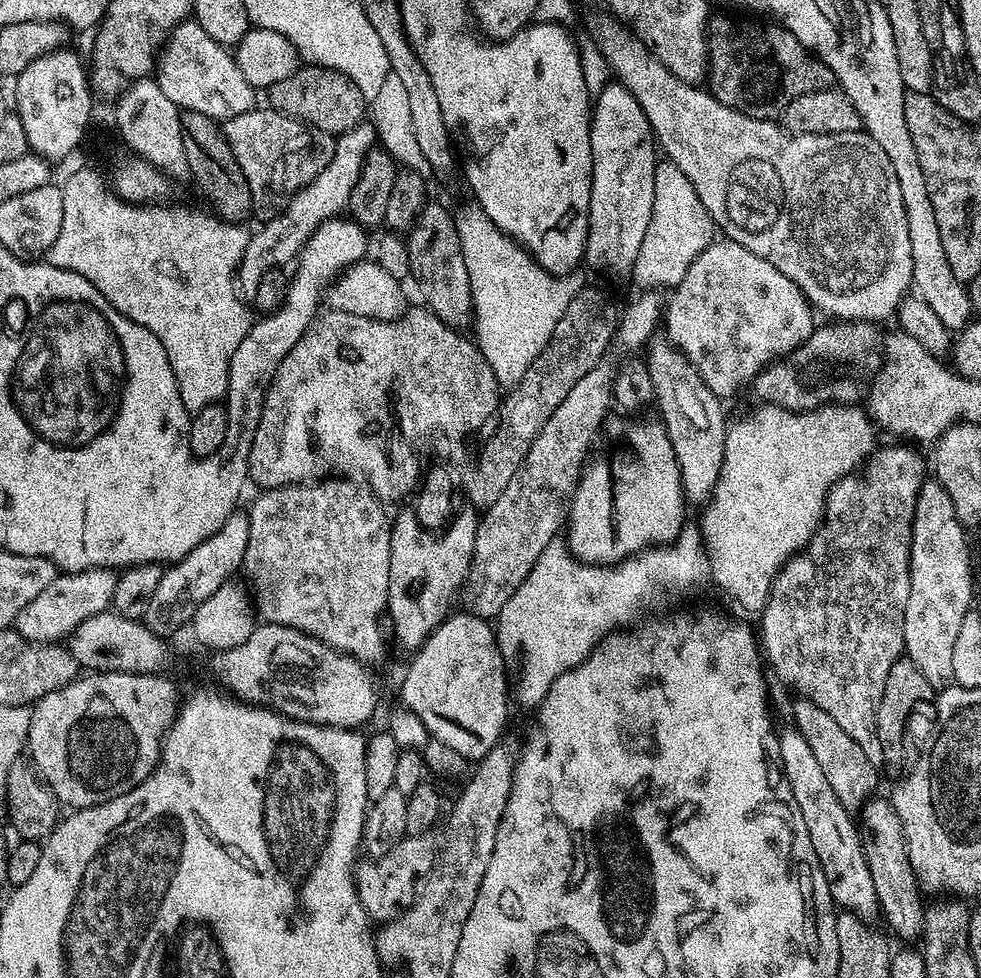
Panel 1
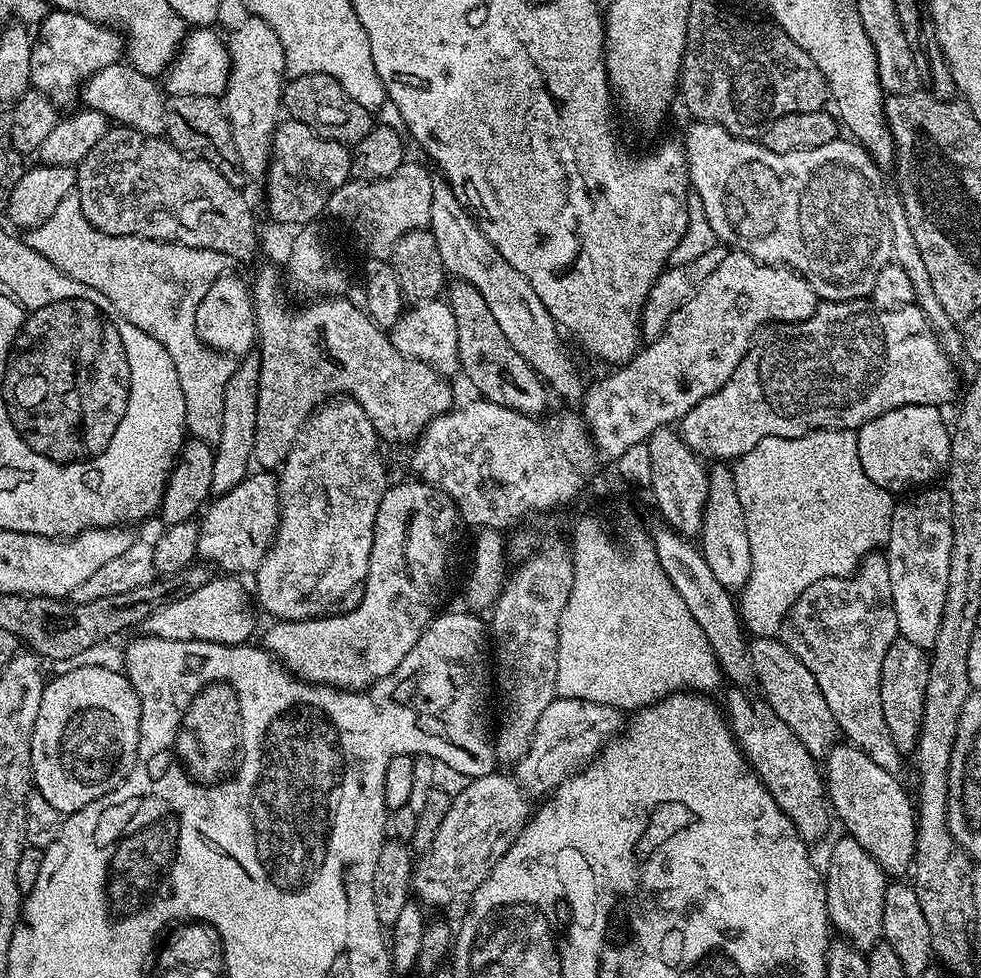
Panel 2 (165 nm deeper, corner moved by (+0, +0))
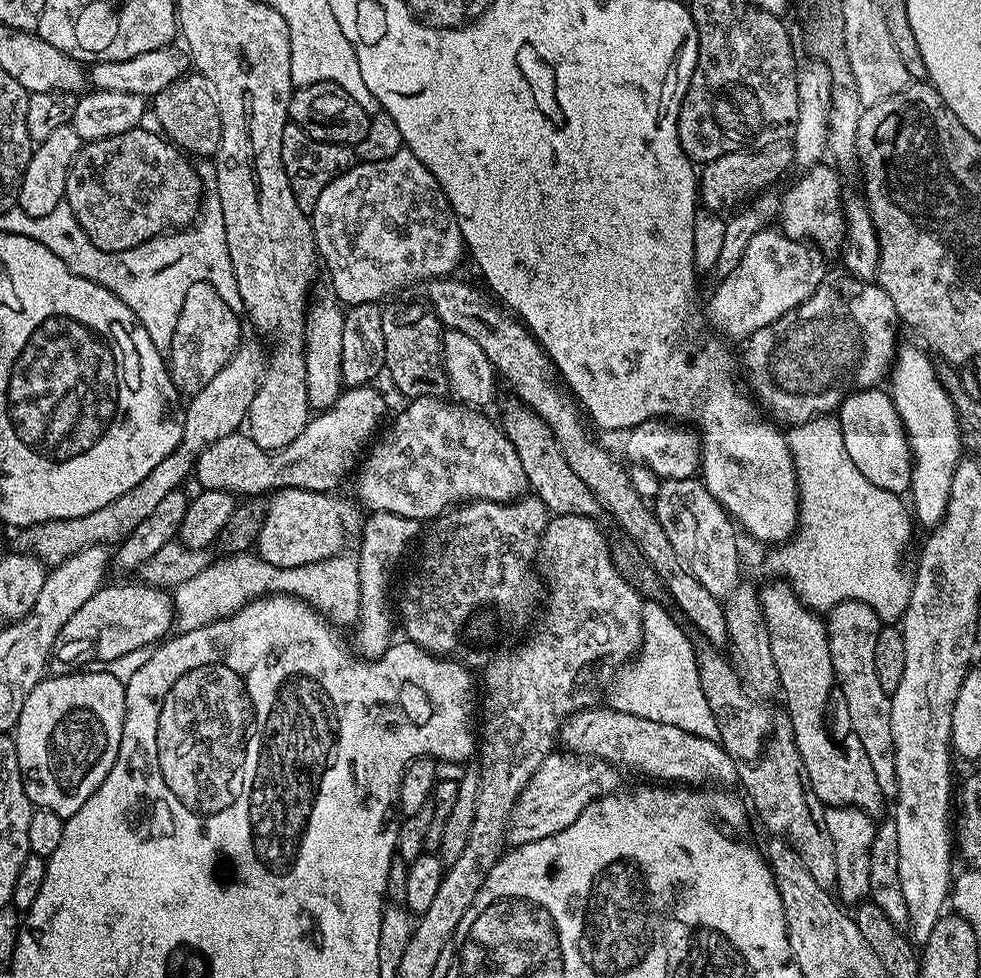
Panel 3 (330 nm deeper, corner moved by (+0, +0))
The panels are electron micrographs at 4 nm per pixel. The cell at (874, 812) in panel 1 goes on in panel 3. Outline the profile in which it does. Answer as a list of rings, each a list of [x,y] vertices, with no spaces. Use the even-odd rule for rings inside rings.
[[[776,578],[765,588],[759,589],[760,609],[764,615],[764,625],[768,627],[770,638],[770,654],[774,658],[774,666],[778,670],[780,686],[779,695],[784,695],[782,707],[788,713],[788,721],[794,732],[794,742],[798,746],[798,754],[802,756],[802,766],[806,766],[806,774],[810,778],[810,786],[820,803],[833,808],[851,806],[860,808],[869,816],[876,818],[881,815],[886,798],[874,779],[874,769],[870,766],[870,758],[866,758],[866,749],[854,735],[845,735],[841,744],[835,744],[828,733],[828,699],[834,696],[834,666],[830,662],[828,646],[828,629],[825,621],[813,609],[805,606],[794,594],[794,590],[783,580]]]

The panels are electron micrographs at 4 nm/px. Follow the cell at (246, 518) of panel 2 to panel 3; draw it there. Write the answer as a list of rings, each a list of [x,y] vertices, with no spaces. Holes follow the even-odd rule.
[[[304,489],[273,491],[262,530],[256,538],[255,551],[266,562],[280,567],[306,566],[332,559],[344,552],[344,543],[347,540],[355,541],[362,532],[362,515],[355,503],[352,505],[338,495],[331,491],[311,492]]]

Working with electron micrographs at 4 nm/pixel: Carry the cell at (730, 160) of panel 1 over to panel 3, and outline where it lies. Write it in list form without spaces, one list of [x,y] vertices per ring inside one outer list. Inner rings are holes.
[[[821,162],[809,167],[805,176],[800,176],[779,197],[779,227],[790,238],[811,242],[825,254],[839,253],[846,240],[846,221],[840,200],[840,180],[835,167],[827,168]]]

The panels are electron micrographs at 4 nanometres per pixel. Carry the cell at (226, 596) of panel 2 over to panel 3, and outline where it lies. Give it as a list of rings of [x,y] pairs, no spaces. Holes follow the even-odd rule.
[[[143,582],[135,583],[101,586],[88,602],[83,603],[58,634],[54,651],[55,663],[68,664],[64,666],[88,666],[91,665],[88,664],[91,660],[113,660],[122,658],[122,654],[130,654],[130,650],[159,645],[174,628],[171,595],[165,589],[151,588]]]

